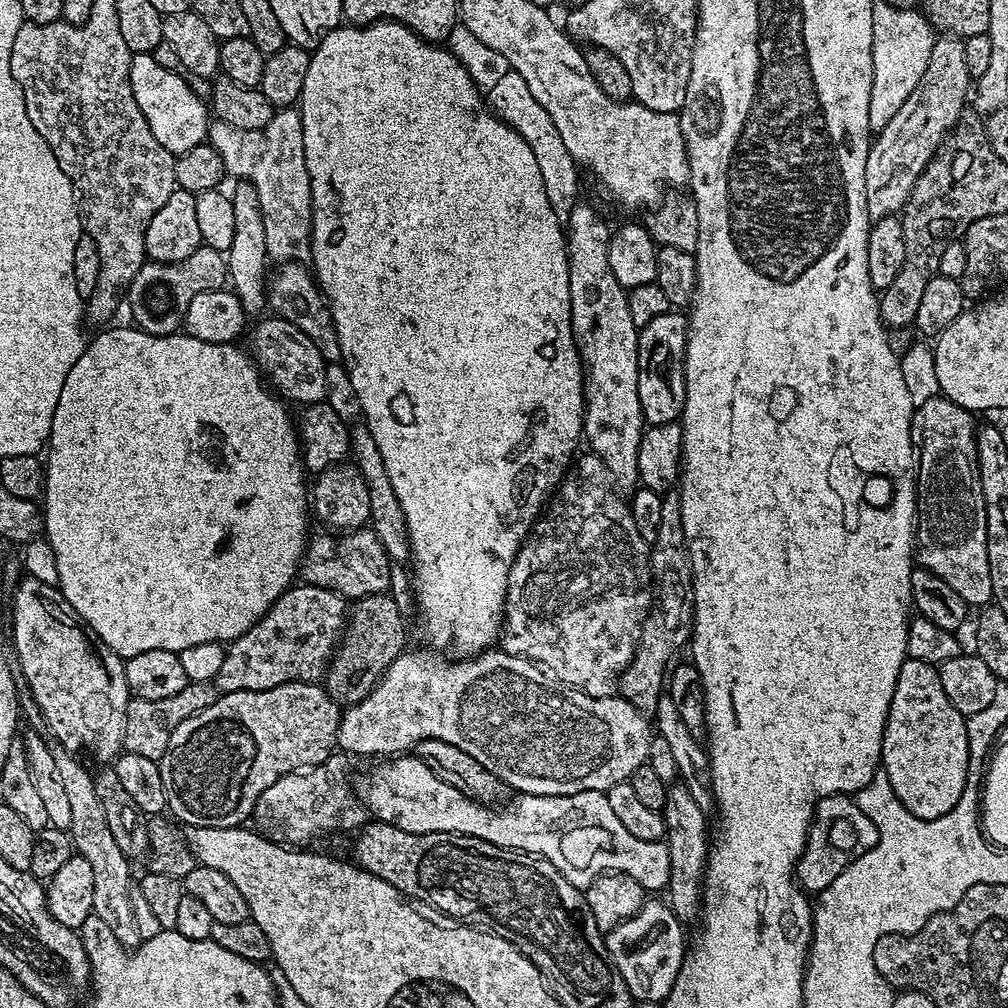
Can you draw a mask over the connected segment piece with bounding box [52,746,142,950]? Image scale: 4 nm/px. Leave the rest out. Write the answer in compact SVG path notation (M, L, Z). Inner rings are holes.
M59 746L52 748L54 766L58 766L58 774L62 777L62 787L70 801L70 826L67 831L72 838L73 849L86 862L90 862L94 873L94 906L95 916L102 918L105 926L118 938L118 942L131 950L141 943L138 926L135 924L133 897L128 897L128 887L133 887L134 876L130 869L130 861L118 850L118 842L114 842L114 834L110 834L110 826L106 823L106 813L102 811L102 802L98 802L98 794L94 794L94 776L83 768L81 761L73 753Z

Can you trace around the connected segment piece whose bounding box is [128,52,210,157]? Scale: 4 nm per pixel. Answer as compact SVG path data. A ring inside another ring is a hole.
M138 52L132 57L128 77L134 90L134 102L138 102L138 110L142 110L146 122L150 122L154 138L158 138L158 142L162 142L162 146L166 146L173 156L178 157L194 150L194 146L207 141L209 105L198 98L191 83L181 73L165 70L158 62L154 62L151 52Z

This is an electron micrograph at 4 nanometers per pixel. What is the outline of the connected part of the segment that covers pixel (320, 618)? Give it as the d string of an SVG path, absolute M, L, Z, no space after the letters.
M297 583L288 588L270 610L246 634L227 645L222 670L218 670L214 681L221 693L241 692L242 690L270 690L274 686L289 684L295 680L316 682L328 670L328 661L336 651L346 627L346 600L334 590L319 588L313 584Z

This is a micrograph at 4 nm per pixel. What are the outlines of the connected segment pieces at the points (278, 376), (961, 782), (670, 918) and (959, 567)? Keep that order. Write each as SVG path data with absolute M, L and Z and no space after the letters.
M282 318L271 319L262 321L252 332L250 355L256 367L285 401L297 400L300 406L321 403L326 397L328 364L322 354L318 354L318 346L314 346L314 342L306 338L306 334L298 330L298 326Z
M907 659L902 670L898 670L898 682L894 686L894 698L890 698L886 730L882 738L880 763L902 806L906 806L906 810L910 810L910 814L918 819L933 820L958 806L968 781L968 726L966 717L954 710L954 702L946 698L937 665Z
M660 898L645 899L643 906L618 926L607 929L604 950L613 966L622 974L622 982L630 990L633 1001L659 1005L670 994L674 978L686 955L685 925L669 905Z
M942 394L915 405L912 413L912 442L918 449L918 467L915 469L916 527L914 529L914 556L919 567L938 574L970 606L984 606L992 600L990 586L990 558L986 558L986 498L978 474L976 430L978 420L973 413Z

